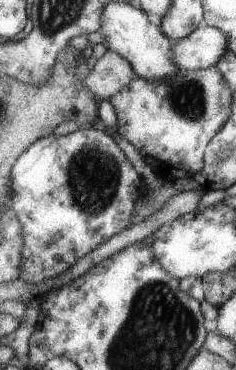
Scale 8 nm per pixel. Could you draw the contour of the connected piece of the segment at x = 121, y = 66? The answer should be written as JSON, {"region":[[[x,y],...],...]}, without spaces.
{"region":[[[108,49],[86,77],[85,85],[99,101],[103,101],[110,100],[135,78],[136,73],[131,62],[118,51]]]}

